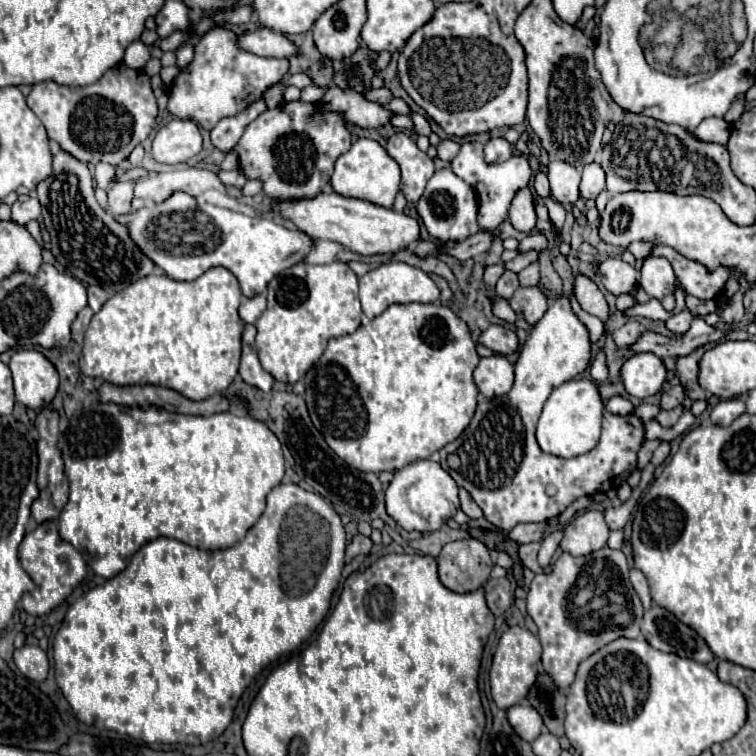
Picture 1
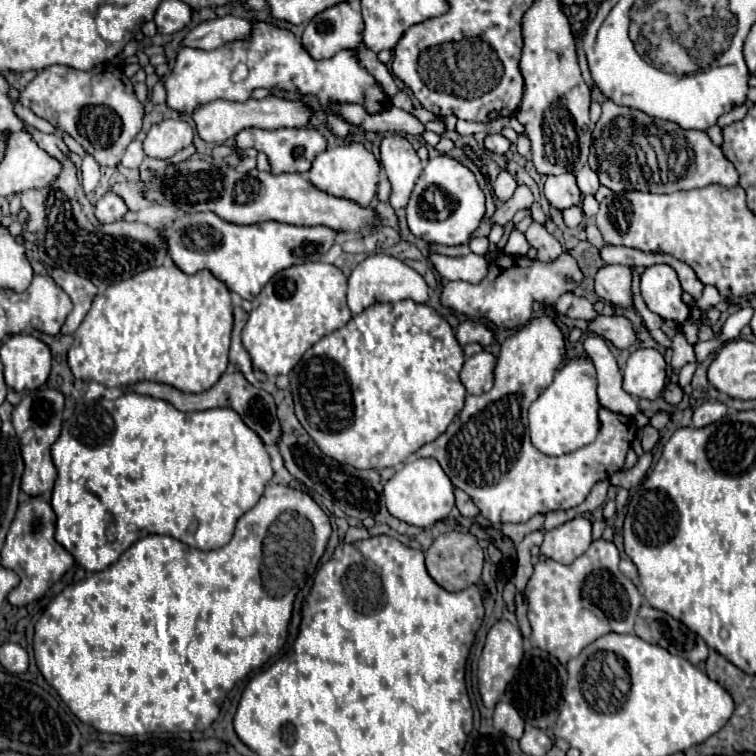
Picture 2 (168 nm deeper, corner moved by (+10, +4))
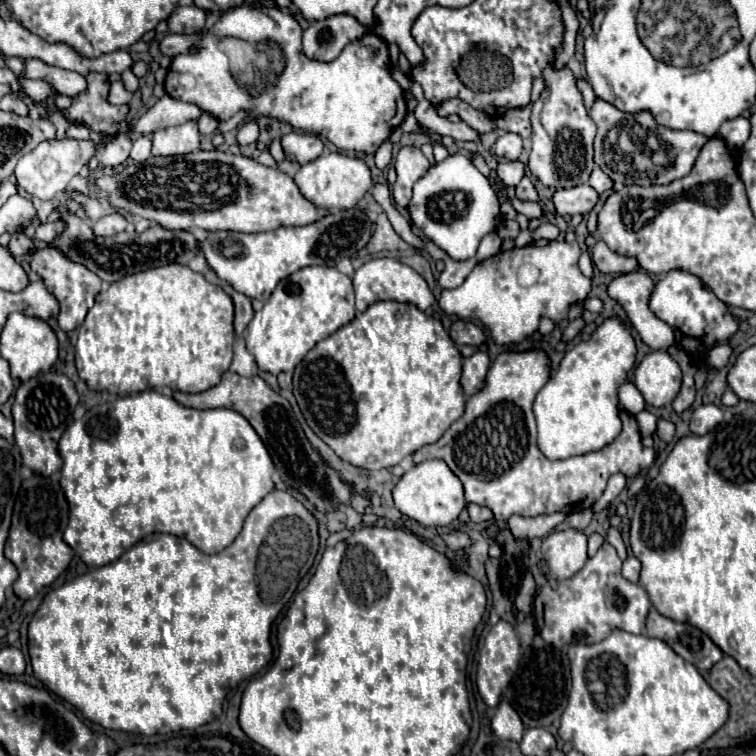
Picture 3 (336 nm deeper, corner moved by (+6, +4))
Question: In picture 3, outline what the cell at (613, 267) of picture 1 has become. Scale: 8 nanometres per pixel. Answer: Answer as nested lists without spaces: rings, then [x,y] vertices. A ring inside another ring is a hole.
[[[636,270],[616,276],[608,284],[608,296],[624,308],[628,320],[640,334],[642,342],[646,342],[652,350],[670,348],[674,344],[672,328],[668,328],[668,324],[664,324],[664,320],[660,320],[648,308],[652,288],[654,288],[652,278],[646,272]]]

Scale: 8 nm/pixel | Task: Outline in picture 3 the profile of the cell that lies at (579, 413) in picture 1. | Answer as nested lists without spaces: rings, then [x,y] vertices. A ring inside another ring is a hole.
[[[606,320],[594,330],[588,342],[572,346],[560,362],[558,372],[538,392],[534,416],[538,422],[538,448],[550,460],[564,460],[576,454],[600,450],[622,430],[616,390],[634,366],[636,344],[620,320]]]

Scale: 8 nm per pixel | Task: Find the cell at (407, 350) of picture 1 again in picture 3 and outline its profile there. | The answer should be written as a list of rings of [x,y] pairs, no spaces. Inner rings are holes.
[[[374,302],[372,306],[368,306],[366,312],[358,312],[356,318],[350,324],[342,326],[340,330],[336,330],[334,334],[330,334],[326,340],[318,342],[304,356],[304,360],[294,370],[294,396],[296,396],[296,402],[298,402],[300,410],[302,410],[308,426],[342,460],[350,462],[352,466],[364,468],[364,470],[382,470],[382,468],[392,468],[392,466],[400,464],[400,460],[404,456],[414,454],[422,446],[434,444],[448,430],[448,426],[464,414],[466,396],[464,396],[464,390],[462,390],[462,384],[460,384],[460,376],[462,376],[462,354],[456,348],[454,340],[450,338],[450,334],[446,332],[446,328],[442,326],[440,320],[428,316],[426,312],[422,312],[420,308],[416,308],[416,304],[408,304],[408,302]]]

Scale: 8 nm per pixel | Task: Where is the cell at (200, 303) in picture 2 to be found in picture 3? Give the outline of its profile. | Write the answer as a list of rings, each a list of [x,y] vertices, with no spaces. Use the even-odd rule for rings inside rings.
[[[168,264],[126,276],[96,296],[96,304],[90,308],[84,324],[77,329],[78,376],[90,390],[106,390],[118,396],[156,386],[166,386],[180,392],[204,392],[216,386],[220,376],[230,368],[234,346],[232,320],[232,298],[220,286],[208,282],[202,274],[182,264]]]

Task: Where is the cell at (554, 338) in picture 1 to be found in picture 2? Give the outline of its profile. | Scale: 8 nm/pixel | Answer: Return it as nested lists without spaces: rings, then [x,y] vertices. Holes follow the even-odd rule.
[[[542,316],[520,328],[516,334],[506,338],[500,346],[500,354],[496,358],[494,368],[494,386],[490,392],[484,392],[480,396],[466,396],[466,404],[462,412],[452,420],[448,430],[438,436],[434,442],[424,444],[416,456],[432,456],[440,462],[446,476],[452,480],[452,484],[460,490],[464,490],[472,502],[480,508],[480,514],[488,518],[492,524],[504,524],[504,522],[526,522],[534,514],[546,514],[552,510],[568,510],[584,502],[588,492],[598,480],[606,480],[618,470],[622,470],[626,452],[636,438],[636,422],[634,418],[610,412],[606,408],[600,410],[600,434],[596,442],[578,448],[576,452],[564,454],[560,458],[550,458],[538,452],[528,434],[528,408],[540,392],[552,382],[556,368],[562,364],[566,354],[564,348],[564,336],[560,328],[554,324],[552,318]]]

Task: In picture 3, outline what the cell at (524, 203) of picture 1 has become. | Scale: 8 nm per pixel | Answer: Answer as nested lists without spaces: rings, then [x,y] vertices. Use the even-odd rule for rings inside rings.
[[[500,162],[498,168],[498,178],[504,182],[506,188],[514,188],[525,175],[524,165],[522,162]]]

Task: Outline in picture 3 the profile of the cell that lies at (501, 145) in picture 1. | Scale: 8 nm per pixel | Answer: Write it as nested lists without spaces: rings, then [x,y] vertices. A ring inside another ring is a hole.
[[[504,132],[498,136],[496,144],[494,144],[494,154],[498,158],[506,158],[506,160],[516,160],[522,152],[522,138],[518,134],[512,132]]]

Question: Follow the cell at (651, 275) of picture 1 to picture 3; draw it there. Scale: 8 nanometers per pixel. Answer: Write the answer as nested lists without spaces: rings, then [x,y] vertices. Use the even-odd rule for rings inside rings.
[[[670,270],[654,284],[650,310],[660,320],[672,326],[678,340],[676,344],[694,358],[706,358],[706,352],[712,346],[726,342],[738,328],[738,320],[728,312],[728,306],[718,300],[710,290],[706,290],[698,276],[684,270]]]

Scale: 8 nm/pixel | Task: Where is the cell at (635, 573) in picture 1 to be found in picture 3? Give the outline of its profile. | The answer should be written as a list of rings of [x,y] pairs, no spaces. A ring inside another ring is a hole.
[[[628,556],[624,560],[624,568],[622,568],[622,576],[630,582],[638,582],[640,578],[640,560],[634,558],[634,556]]]

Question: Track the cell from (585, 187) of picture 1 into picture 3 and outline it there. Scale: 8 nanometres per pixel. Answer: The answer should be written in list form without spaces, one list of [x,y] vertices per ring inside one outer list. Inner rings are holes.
[[[598,166],[592,170],[588,184],[590,184],[598,194],[602,194],[602,192],[606,192],[606,190],[612,188],[612,180],[610,180],[610,178],[608,178],[608,176],[598,168]]]

